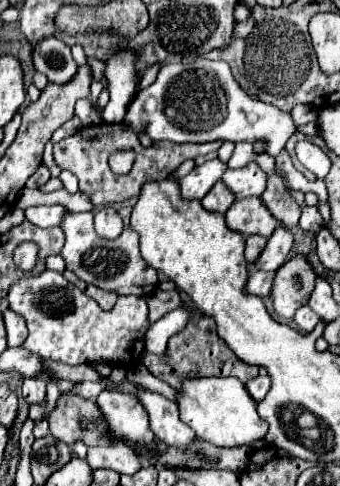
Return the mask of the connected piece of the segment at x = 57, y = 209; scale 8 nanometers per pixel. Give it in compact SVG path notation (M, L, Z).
M65 205L27 207L25 209L25 217L35 225L61 225L65 215L67 215L67 207Z

